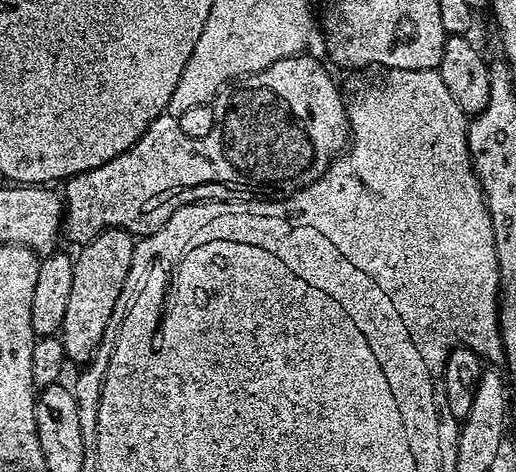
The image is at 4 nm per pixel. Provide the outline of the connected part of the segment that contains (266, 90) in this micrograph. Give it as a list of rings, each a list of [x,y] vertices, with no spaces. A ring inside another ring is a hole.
[[[303,52],[276,60],[276,64],[246,75],[227,96],[226,107],[220,110],[220,121],[208,136],[184,136],[177,118],[167,113],[161,114],[152,120],[144,136],[140,136],[132,148],[108,164],[100,164],[100,168],[92,168],[77,174],[75,178],[65,179],[65,237],[70,237],[75,247],[81,248],[106,230],[126,230],[135,236],[151,234],[168,224],[172,212],[193,202],[283,199],[320,180],[330,167],[330,150],[345,151],[352,137],[347,99],[342,99],[333,76],[326,71],[327,63],[321,60],[313,58],[310,52]]]

